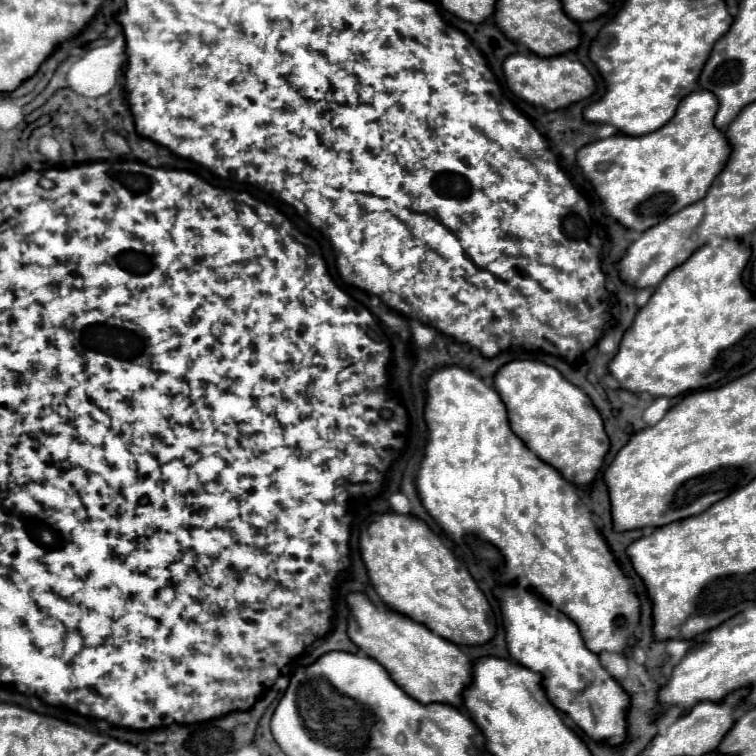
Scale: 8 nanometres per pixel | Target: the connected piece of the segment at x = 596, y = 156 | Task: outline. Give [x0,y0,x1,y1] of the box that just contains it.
[577,91,727,231]

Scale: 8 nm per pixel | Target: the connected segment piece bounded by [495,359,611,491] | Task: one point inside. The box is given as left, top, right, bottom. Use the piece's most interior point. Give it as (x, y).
(557, 420)

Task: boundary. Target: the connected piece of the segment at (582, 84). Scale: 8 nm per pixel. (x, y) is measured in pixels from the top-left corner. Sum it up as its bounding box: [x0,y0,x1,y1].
[503,53,597,111]

